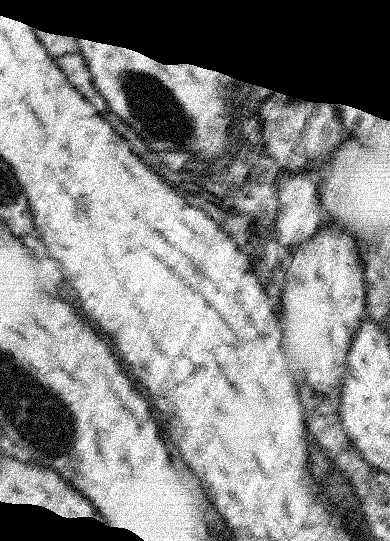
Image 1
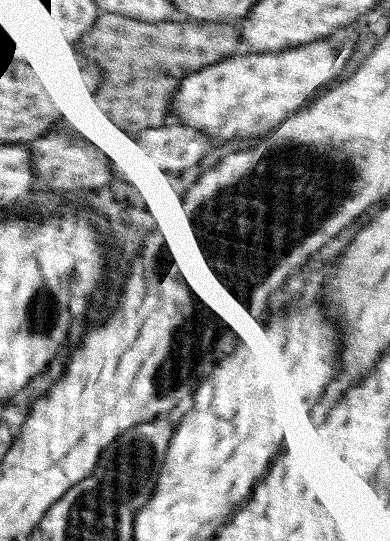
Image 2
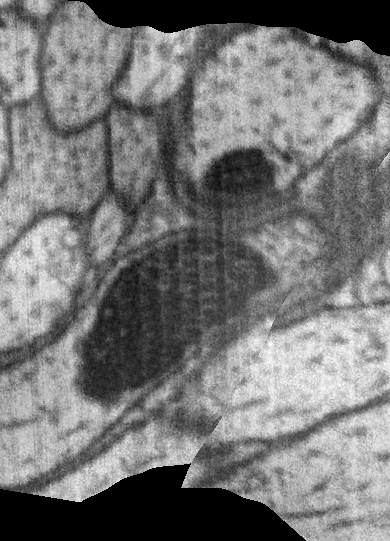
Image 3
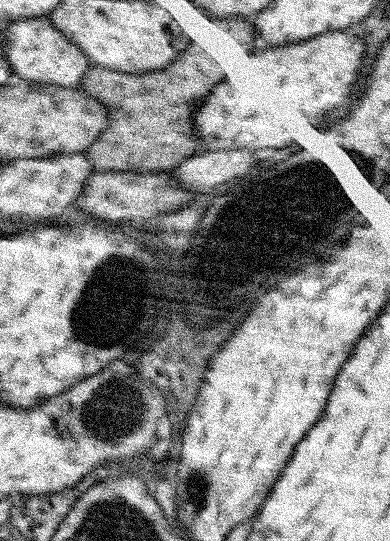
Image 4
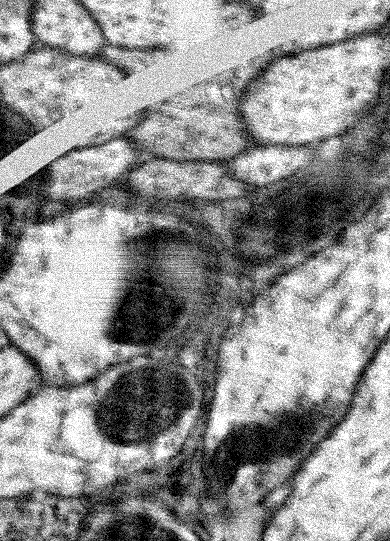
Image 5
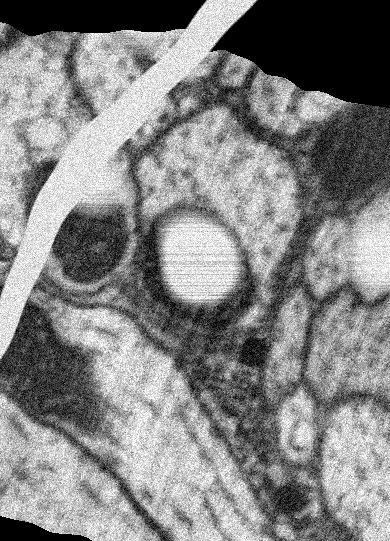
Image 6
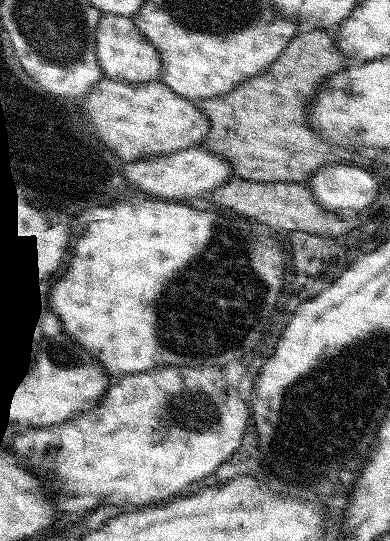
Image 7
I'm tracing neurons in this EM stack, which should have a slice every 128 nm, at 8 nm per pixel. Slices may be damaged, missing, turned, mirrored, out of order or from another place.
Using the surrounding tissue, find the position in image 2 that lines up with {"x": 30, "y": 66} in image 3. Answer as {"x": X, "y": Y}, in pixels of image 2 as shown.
{"x": 74, "y": 23}

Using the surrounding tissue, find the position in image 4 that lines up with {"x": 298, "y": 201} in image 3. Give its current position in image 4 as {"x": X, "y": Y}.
{"x": 112, "y": 368}

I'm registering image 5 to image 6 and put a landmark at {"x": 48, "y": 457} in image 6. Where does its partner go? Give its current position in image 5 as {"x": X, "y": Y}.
{"x": 387, "y": 394}

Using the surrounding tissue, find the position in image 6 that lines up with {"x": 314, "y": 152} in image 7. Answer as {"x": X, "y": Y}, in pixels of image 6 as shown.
{"x": 330, "y": 426}

